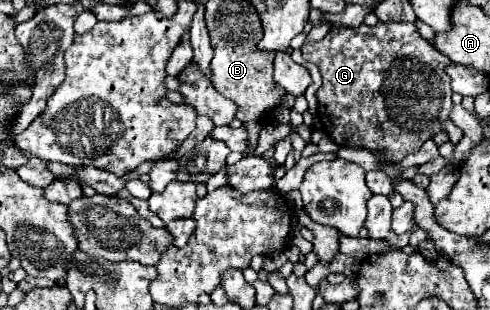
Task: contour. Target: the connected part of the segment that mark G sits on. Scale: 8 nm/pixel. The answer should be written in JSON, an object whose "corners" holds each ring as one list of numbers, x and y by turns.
{"corners":[[377,22,375,26,361,24,357,28,333,28,319,42,305,42,303,48,305,62,313,62,321,70,323,84,317,90,319,118,323,130,339,146,347,148,367,148,385,150,387,158,403,160,407,154,417,152,425,140,433,138,441,124,451,114,451,84,445,68,451,60,433,48,411,22]]}

